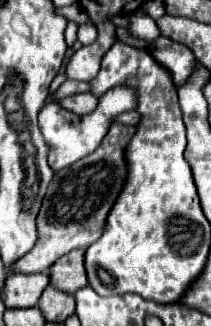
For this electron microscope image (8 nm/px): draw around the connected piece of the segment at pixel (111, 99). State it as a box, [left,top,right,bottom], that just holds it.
[39,86,137,171]

